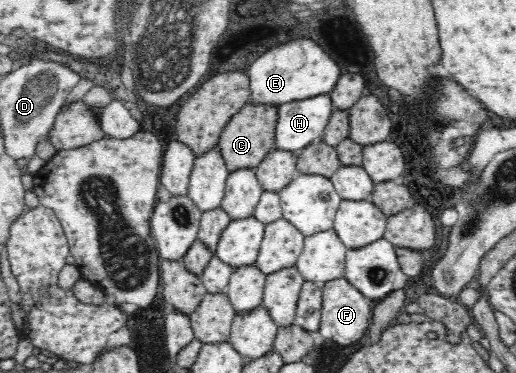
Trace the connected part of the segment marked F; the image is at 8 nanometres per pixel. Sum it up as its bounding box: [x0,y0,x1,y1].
[311,279,373,346]

